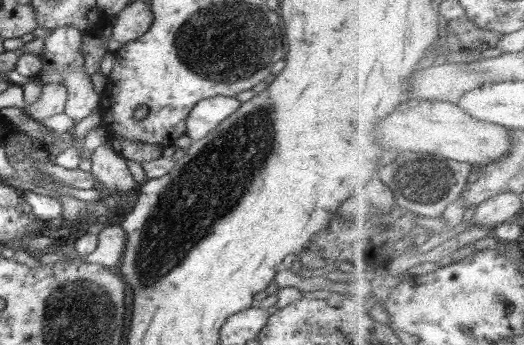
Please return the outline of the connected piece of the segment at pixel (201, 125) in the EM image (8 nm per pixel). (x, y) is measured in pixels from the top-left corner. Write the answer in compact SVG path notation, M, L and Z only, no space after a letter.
M223 95L199 100L185 119L185 134L193 141L207 136L221 121L241 108L241 103L235 97Z

